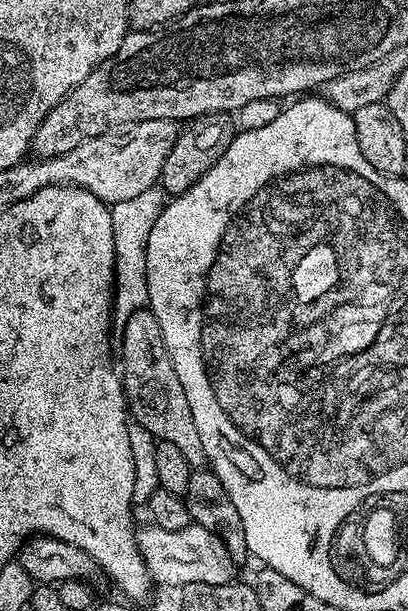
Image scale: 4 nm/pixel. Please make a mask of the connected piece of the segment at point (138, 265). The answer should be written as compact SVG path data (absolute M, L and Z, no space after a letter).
M161 189L139 192L128 200L120 200L110 206L112 216L112 236L114 237L114 304L112 314L115 319L131 318L138 310L147 309L148 296L148 236L160 212L166 207L168 198Z

